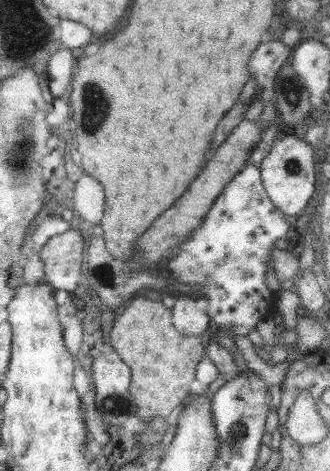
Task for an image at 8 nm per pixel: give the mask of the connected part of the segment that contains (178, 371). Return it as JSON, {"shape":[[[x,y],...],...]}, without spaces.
{"shape":[[[133,298],[117,312],[118,319],[112,325],[110,341],[116,349],[116,353],[122,357],[122,361],[132,369],[132,383],[130,393],[134,397],[134,403],[138,405],[138,417],[144,421],[150,421],[152,417],[162,418],[166,421],[174,409],[184,401],[188,395],[191,398],[198,386],[196,384],[196,366],[205,354],[204,342],[198,337],[184,337],[180,335],[172,325],[172,310],[166,308],[162,302],[151,301],[150,298]]]}

